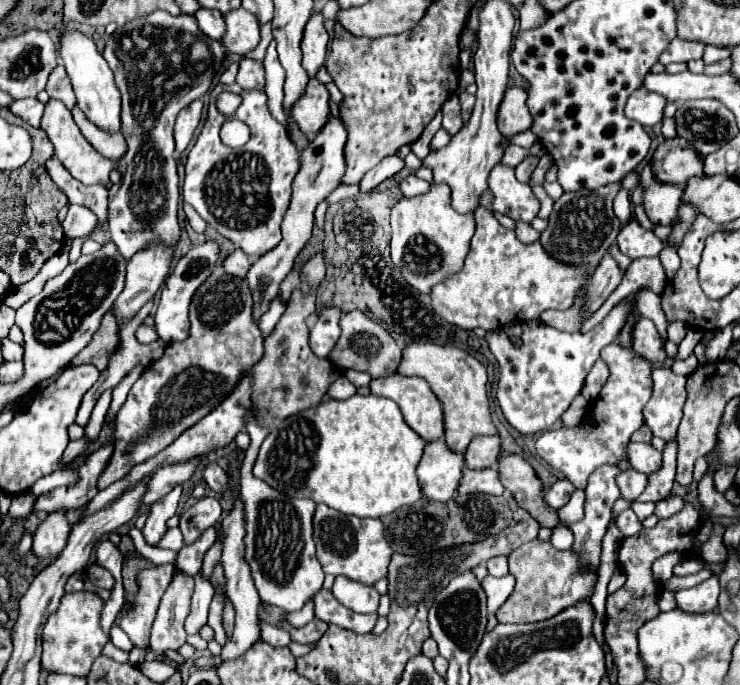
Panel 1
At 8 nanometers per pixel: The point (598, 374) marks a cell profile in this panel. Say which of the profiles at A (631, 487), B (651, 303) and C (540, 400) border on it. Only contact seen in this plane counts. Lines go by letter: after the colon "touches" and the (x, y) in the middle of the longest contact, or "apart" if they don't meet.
A: apart
B: apart
C: touches (587, 374)

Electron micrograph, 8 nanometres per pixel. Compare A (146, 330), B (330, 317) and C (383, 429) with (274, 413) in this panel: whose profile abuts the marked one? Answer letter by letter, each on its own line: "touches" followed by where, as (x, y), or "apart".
A: apart
B: touches (312, 351)
C: touches (297, 413)

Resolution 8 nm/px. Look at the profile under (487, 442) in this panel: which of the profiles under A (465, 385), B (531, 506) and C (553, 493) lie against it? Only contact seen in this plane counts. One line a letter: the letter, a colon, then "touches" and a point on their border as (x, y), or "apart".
A: touches (476, 435)
B: touches (497, 458)
C: apart

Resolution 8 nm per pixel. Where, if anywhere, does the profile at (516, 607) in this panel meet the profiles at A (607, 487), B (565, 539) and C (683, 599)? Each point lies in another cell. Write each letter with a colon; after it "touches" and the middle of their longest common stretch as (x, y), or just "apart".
A: touches (581, 560)
B: touches (557, 548)
C: apart

